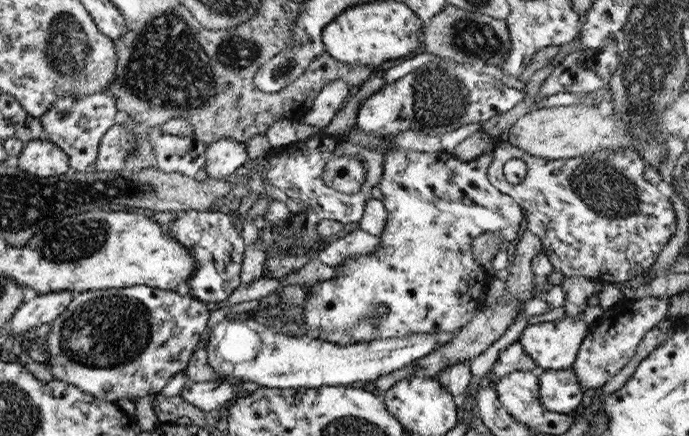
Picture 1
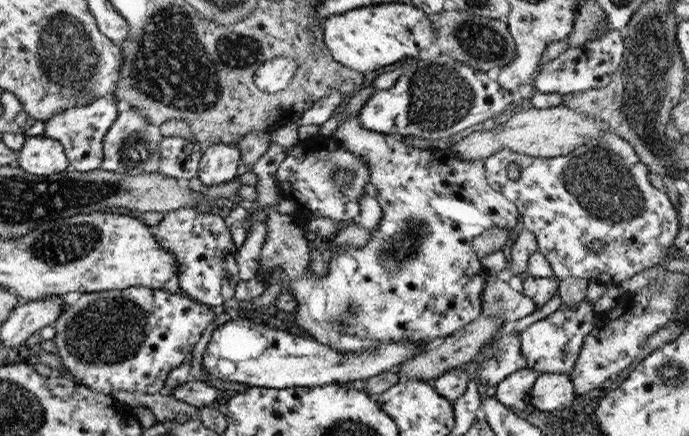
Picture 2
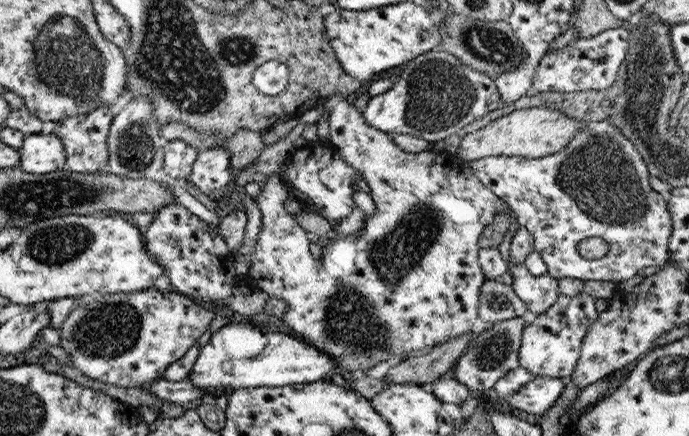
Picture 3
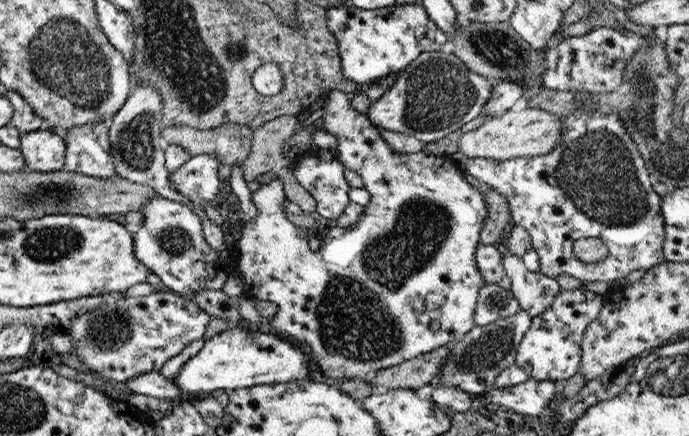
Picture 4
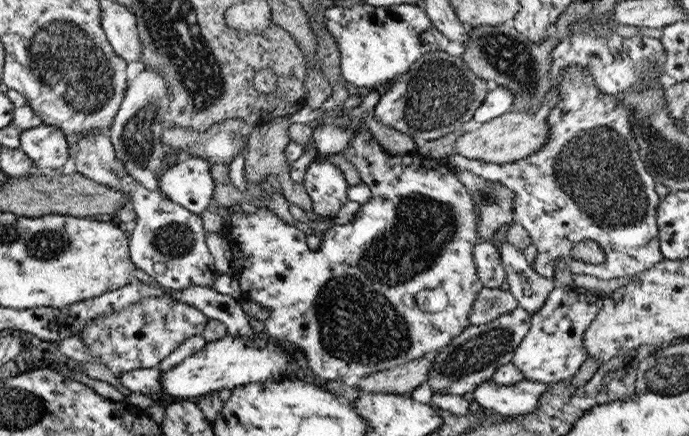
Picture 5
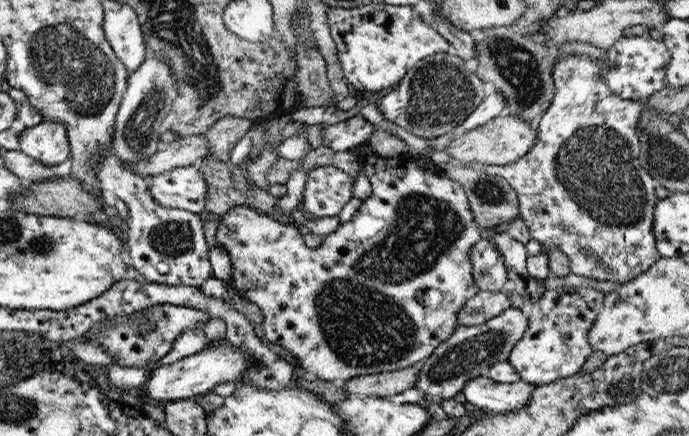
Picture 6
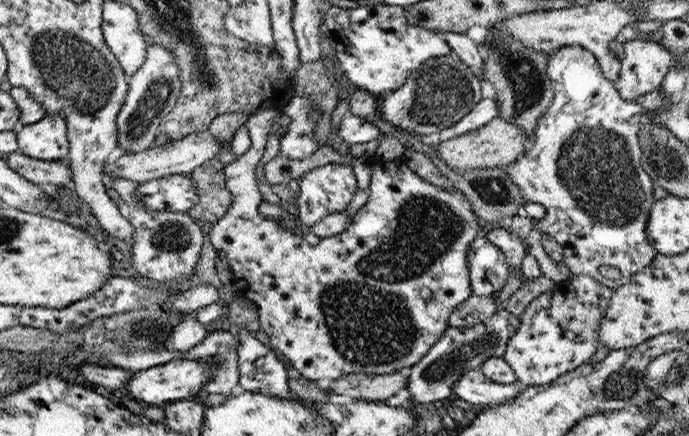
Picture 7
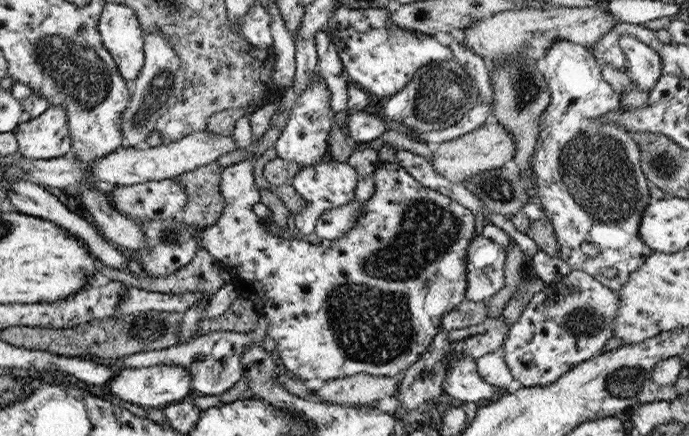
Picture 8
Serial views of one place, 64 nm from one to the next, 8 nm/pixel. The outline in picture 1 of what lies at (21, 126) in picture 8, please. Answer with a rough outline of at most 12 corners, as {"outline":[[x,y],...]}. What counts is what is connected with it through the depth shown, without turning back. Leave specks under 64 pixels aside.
{"outline":[[45,138],[23,145],[19,170],[45,178],[65,173],[68,156]]}

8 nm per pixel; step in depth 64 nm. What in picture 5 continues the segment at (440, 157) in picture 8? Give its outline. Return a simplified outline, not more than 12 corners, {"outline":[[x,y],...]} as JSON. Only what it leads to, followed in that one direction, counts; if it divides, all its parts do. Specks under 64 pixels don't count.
{"outline":[[507,111],[461,134],[453,152],[503,164],[543,148],[544,112]]}

